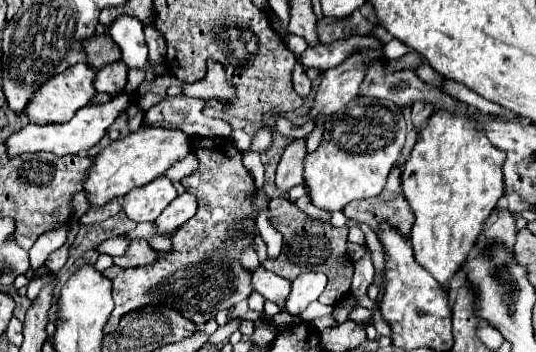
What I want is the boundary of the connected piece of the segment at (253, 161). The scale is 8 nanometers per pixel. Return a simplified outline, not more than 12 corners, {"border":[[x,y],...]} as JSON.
{"border":[[254,151],[244,155],[246,169],[254,175],[256,187],[264,185],[264,167]]}

